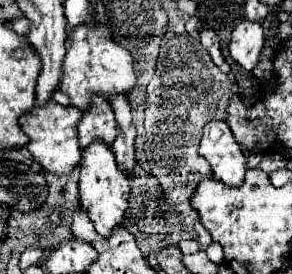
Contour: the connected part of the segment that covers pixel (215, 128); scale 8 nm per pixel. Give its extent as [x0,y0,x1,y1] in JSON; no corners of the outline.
[199,121,247,187]

